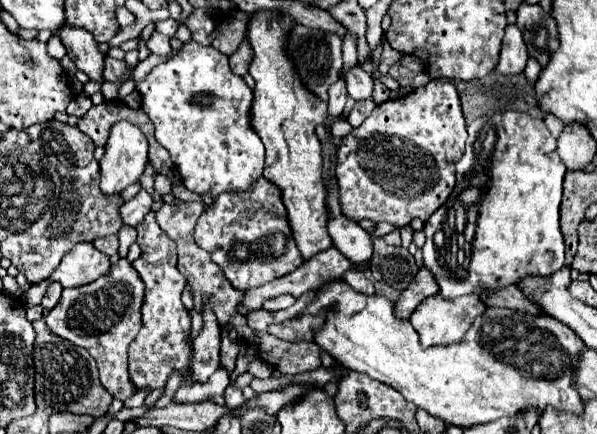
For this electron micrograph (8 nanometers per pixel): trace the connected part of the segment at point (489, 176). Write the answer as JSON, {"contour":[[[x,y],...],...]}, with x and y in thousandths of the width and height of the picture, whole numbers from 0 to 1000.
{"contour":[[[843,258],[843,263],[829,263],[829,267],[806,267],[799,276],[792,276],[786,290],[786,318],[782,318],[782,346],[776,355],[776,364],[762,378],[765,382],[765,424],[755,442],[755,452],[745,461],[745,470],[739,479],[732,479],[732,488],[712,512],[712,567],[709,576],[709,608],[712,618],[729,636],[729,650],[735,654],[735,677],[749,691],[762,691],[769,682],[779,677],[822,677],[836,664],[849,664],[856,654],[869,654],[879,641],[889,636],[916,636],[933,627],[936,618],[943,618],[946,608],[946,553],[940,539],[940,521],[936,521],[936,475],[940,475],[940,424],[943,424],[943,406],[950,396],[950,387],[943,382],[943,373],[936,369],[936,359],[930,355],[930,318],[923,313],[923,304],[916,300],[916,290],[910,286],[906,272],[893,272],[886,263],[876,258]]]}

